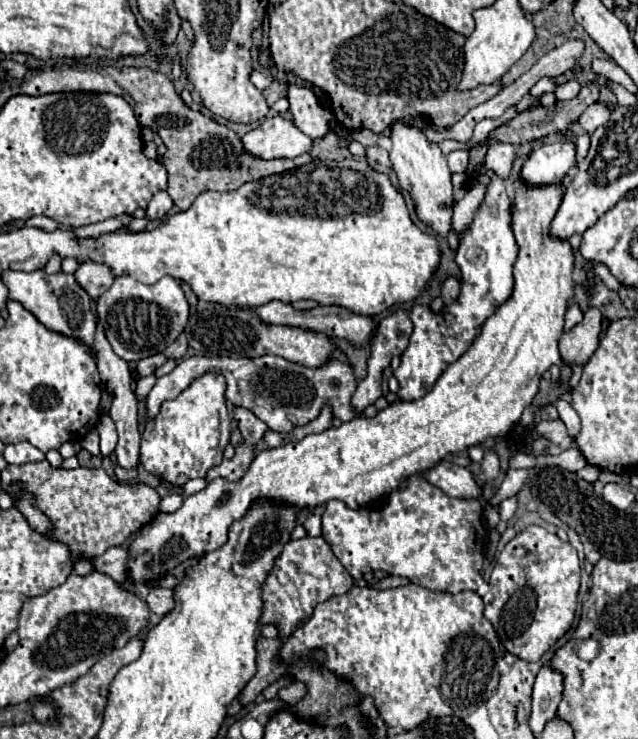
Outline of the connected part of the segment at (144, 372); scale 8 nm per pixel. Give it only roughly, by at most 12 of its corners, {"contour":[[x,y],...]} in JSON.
{"contour":[[165,354],[137,362],[137,374],[153,374],[165,360]]}

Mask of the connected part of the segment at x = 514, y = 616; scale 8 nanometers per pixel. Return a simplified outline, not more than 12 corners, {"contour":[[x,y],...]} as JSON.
{"contour":[[541,526],[501,550],[483,598],[537,662],[573,622],[577,550]]}

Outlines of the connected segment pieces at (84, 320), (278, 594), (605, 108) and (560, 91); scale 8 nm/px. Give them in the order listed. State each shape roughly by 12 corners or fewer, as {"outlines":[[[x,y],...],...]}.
{"outlines":[[[5,272],[9,298],[93,350],[91,298],[71,274]],[[323,538],[293,540],[263,584],[261,624],[285,640],[351,574]],[[595,102],[581,114],[581,128],[593,132],[609,120],[611,104]],[[576,80],[556,87],[557,100],[570,100],[579,94]]]}

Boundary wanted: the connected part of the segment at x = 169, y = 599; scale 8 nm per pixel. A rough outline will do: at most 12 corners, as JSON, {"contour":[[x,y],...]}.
{"contour":[[149,588],[145,602],[157,616],[167,614],[173,590]]}

